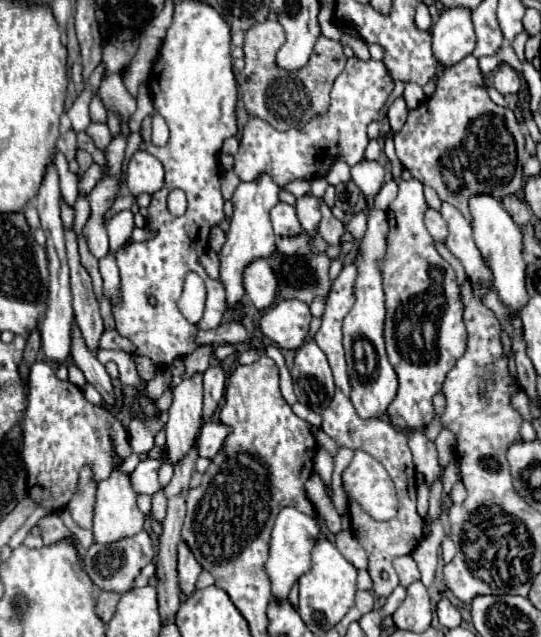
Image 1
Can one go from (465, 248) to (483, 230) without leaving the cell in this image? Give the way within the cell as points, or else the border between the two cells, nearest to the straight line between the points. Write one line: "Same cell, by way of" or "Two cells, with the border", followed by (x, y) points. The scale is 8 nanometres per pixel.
Two cells, with the border (471, 221), (476, 246), (482, 253), (486, 264), (491, 268), (495, 291)

